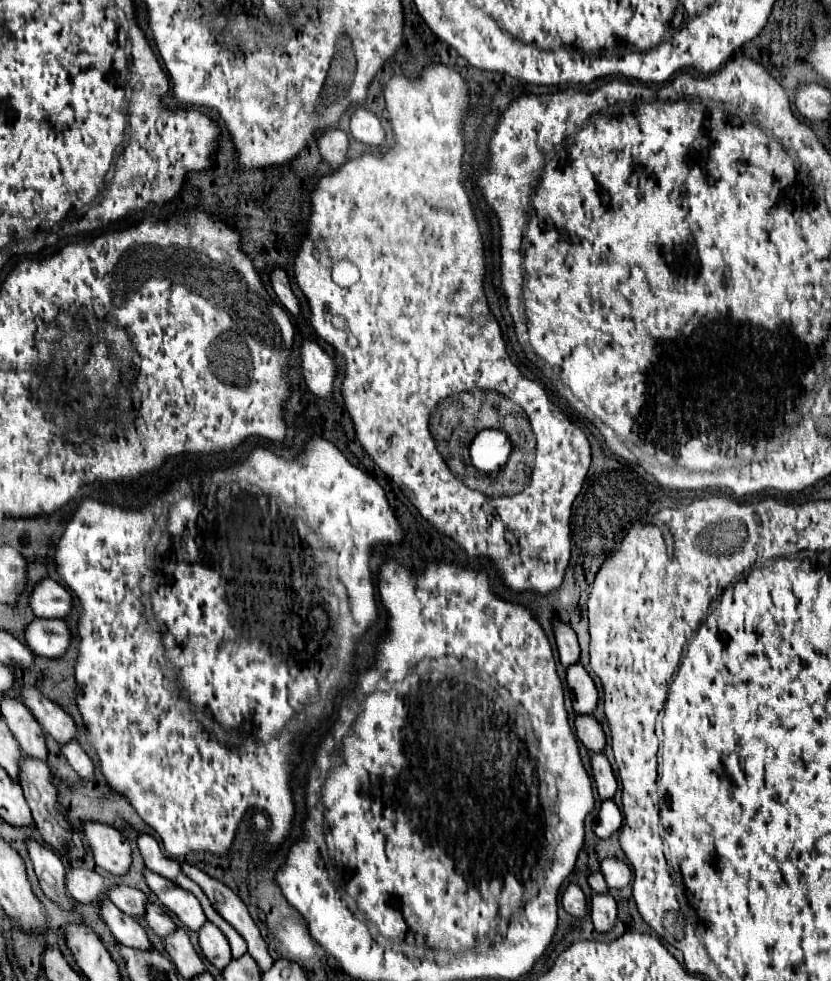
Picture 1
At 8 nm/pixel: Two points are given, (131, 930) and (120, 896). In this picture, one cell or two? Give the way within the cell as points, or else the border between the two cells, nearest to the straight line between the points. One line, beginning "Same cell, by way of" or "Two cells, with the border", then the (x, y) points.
Two cells, with the border (104, 897), (110, 899), (126, 915), (137, 919)

